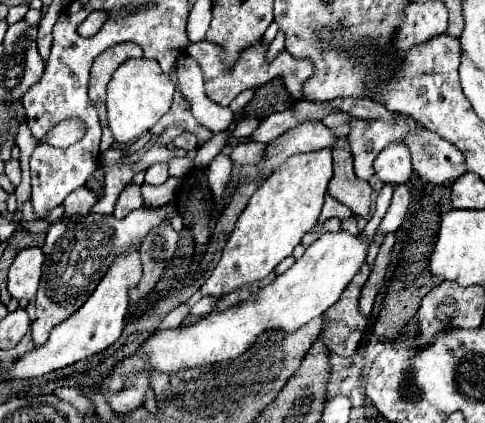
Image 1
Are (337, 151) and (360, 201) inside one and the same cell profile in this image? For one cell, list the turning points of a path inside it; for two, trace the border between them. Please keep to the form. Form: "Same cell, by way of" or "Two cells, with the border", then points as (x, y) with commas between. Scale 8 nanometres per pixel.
Same cell, by way of (342, 177)

